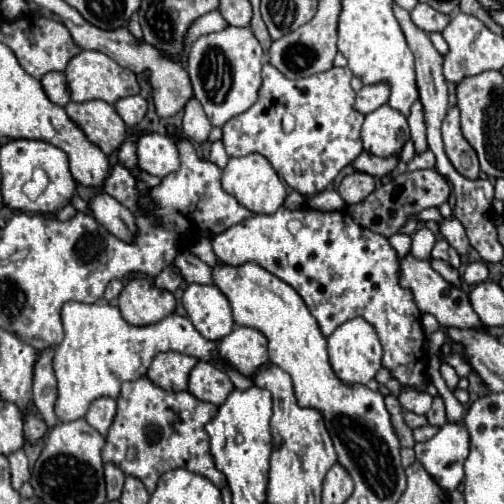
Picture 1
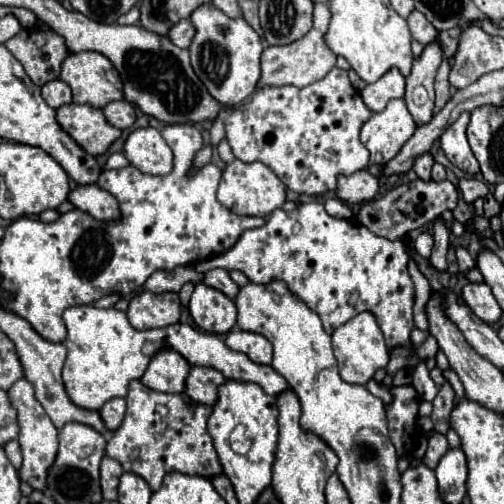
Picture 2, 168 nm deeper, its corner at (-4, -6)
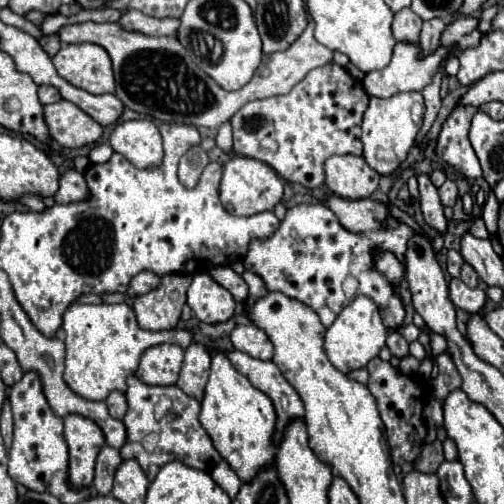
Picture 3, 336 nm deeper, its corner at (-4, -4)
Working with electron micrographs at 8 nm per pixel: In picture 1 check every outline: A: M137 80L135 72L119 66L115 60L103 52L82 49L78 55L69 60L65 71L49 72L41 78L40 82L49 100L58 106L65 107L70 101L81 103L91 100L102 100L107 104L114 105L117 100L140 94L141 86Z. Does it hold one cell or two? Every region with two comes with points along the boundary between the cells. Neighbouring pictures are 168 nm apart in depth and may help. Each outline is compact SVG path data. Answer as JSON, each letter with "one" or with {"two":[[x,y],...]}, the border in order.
{"A":{"two":[[64,71],[67,86],[71,100]]}}

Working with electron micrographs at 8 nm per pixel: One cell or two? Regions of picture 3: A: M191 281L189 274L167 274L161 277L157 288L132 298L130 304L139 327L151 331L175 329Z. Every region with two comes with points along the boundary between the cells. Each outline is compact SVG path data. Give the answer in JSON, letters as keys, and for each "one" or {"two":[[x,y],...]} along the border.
{"A":"one"}

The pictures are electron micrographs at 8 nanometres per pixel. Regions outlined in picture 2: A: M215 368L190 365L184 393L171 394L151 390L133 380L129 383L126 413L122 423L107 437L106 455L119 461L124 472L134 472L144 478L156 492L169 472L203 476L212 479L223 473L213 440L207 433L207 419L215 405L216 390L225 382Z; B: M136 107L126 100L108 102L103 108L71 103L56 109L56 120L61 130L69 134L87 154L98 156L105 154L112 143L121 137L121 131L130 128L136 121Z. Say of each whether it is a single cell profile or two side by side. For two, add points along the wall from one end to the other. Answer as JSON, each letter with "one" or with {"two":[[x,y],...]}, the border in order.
{"A":{"two":[[184,393],[192,400],[198,403],[205,403],[211,407]]},"B":{"two":[[100,108],[104,117],[121,130]]}}

